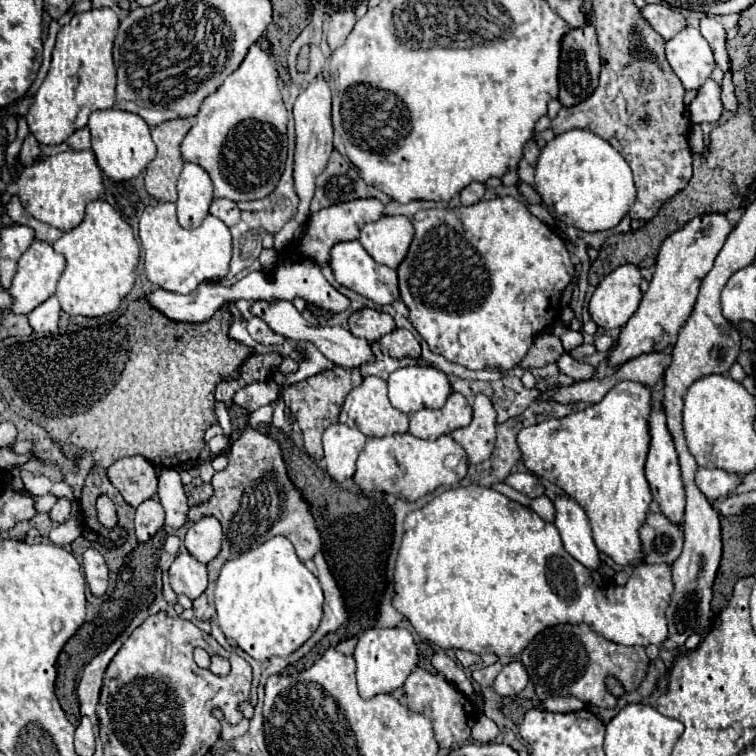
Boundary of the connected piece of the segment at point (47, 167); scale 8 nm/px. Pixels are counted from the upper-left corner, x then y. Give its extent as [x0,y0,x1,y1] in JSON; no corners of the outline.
[6,150,104,232]

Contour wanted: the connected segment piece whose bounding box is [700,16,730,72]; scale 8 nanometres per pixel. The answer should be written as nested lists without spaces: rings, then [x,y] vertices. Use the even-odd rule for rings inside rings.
[[[702,16],[700,18],[700,32],[702,36],[710,42],[710,46],[714,48],[714,56],[716,56],[716,64],[722,68],[722,72],[730,70],[730,58],[726,54],[726,32],[722,28],[720,22],[716,22],[712,16]]]

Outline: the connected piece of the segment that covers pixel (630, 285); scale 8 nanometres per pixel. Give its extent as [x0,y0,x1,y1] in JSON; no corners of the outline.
[588,264,640,330]

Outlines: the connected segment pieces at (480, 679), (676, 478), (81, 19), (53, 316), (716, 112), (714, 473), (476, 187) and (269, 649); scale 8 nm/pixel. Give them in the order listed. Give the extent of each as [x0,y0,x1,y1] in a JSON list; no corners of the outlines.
[[472,662,502,686],[646,410,686,524],[26,8,119,144],[30,296,60,332],[690,80,722,124],[696,468,740,500],[460,182,484,206],[214,536,324,660]]

